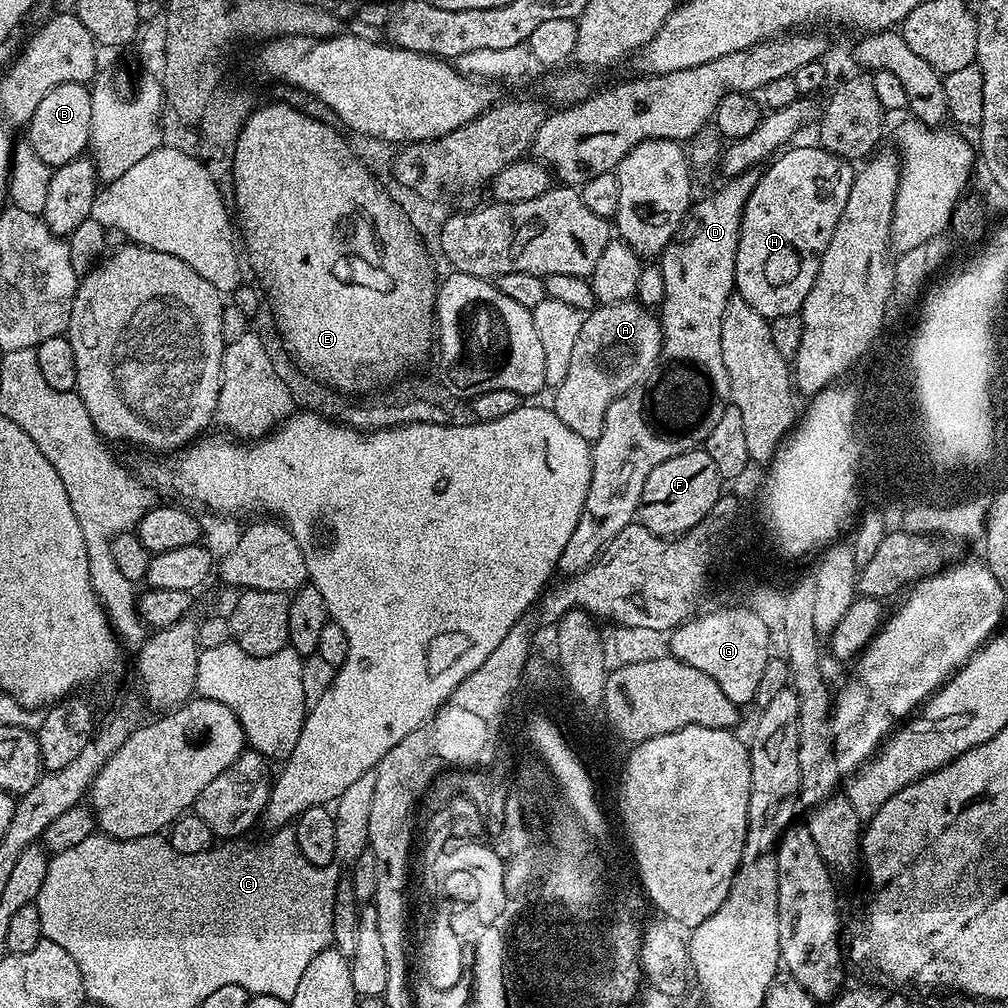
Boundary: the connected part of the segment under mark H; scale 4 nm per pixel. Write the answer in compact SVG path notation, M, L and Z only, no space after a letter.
M794 147L781 151L767 165L769 168L764 168L760 172L760 181L754 186L744 207L738 238L735 291L769 322L779 316L797 315L804 304L806 294L810 294L810 286L814 286L822 254L830 242L830 237L834 235L834 226L838 226L838 218L842 218L846 198L850 198L850 186L854 175L853 165L849 161L830 154L822 147Z

